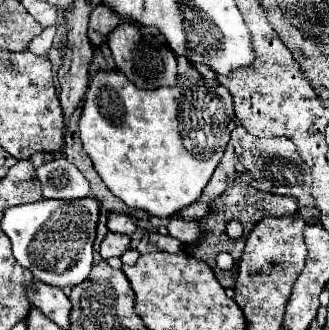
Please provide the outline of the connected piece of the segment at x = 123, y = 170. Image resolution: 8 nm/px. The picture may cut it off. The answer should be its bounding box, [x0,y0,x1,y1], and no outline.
[78,64,236,218]

